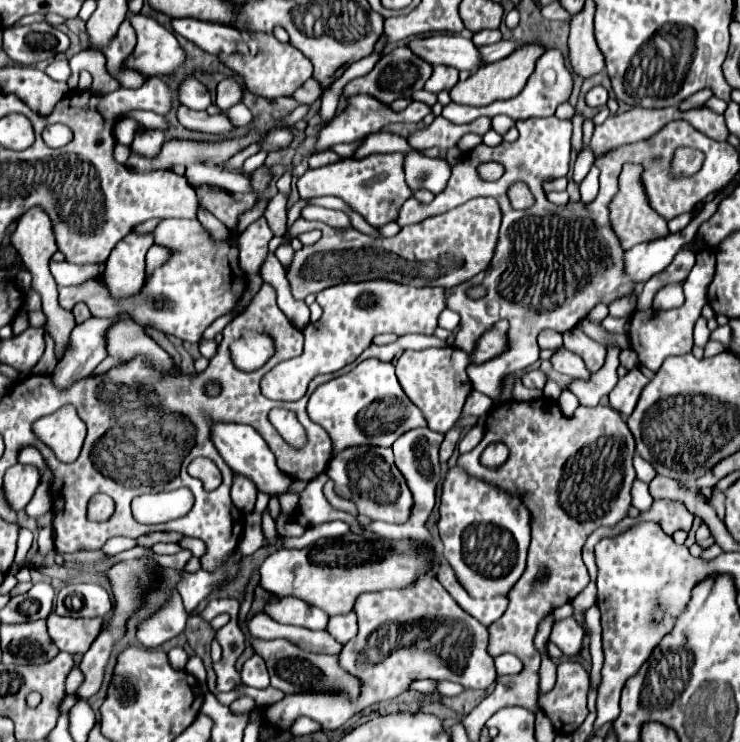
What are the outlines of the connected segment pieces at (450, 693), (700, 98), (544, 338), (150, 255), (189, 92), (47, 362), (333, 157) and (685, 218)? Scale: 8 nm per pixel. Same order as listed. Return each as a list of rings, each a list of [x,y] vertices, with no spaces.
[[[440,681],[440,683],[438,683],[438,691],[440,691],[442,695],[446,695],[446,697],[456,697],[456,695],[460,695],[460,693],[464,691],[464,687],[462,687],[462,685],[458,685],[458,683]]]
[[[710,88],[702,89],[692,95],[690,98],[683,101],[679,108],[682,111],[687,111],[693,108],[698,108],[704,105],[710,97],[713,96],[713,92]]]
[[[550,329],[542,331],[538,335],[538,345],[540,349],[554,349],[554,347],[562,347],[562,335],[560,333],[554,333]]]
[[[153,245],[146,254],[146,279],[150,277],[150,273],[154,273],[158,267],[162,267],[174,253],[170,253],[170,249],[164,249],[162,246]]]
[[[188,79],[180,85],[180,103],[190,109],[204,111],[212,105],[212,95],[198,79]]]
[[[46,331],[46,351],[42,355],[42,361],[38,361],[38,365],[34,367],[32,373],[52,373],[56,365],[58,365],[58,361],[56,361],[56,355],[54,355],[54,339]]]
[[[322,151],[322,153],[314,153],[310,157],[310,169],[318,169],[318,167],[324,167],[324,165],[330,165],[330,163],[336,163],[340,157],[334,153],[334,151]]]
[[[694,209],[692,211],[688,211],[688,213],[684,213],[684,215],[678,215],[678,217],[674,217],[674,219],[670,219],[668,221],[668,229],[670,229],[670,233],[676,233],[676,231],[682,231],[692,219],[696,217],[696,213],[694,213]]]

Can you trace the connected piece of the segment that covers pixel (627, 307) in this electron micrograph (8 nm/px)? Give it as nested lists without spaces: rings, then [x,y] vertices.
[[[636,295],[634,297],[622,297],[618,301],[614,301],[610,305],[610,315],[612,317],[624,317],[624,315],[630,315],[632,309],[636,305]]]

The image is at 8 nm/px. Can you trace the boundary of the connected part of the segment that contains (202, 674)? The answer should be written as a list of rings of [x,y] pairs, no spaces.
[[[194,655],[194,657],[190,657],[190,659],[188,659],[188,663],[186,663],[186,671],[188,671],[188,673],[192,673],[200,683],[204,683],[204,681],[206,681],[206,669],[204,669],[202,659],[200,659],[198,655]]]

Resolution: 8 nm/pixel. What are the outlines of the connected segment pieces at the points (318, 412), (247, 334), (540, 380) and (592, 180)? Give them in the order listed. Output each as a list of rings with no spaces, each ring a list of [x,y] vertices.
[[[366,359],[350,373],[322,383],[310,395],[306,411],[314,423],[328,431],[334,441],[334,453],[350,445],[392,447],[402,433],[416,427],[426,427],[426,419],[418,413],[418,407],[412,405],[406,393],[402,393],[394,365],[378,359]]]
[[[256,329],[244,331],[230,345],[232,363],[236,365],[236,369],[242,369],[246,373],[260,369],[264,363],[268,363],[268,359],[274,357],[274,353],[274,339],[268,333]]]
[[[534,369],[534,371],[530,371],[528,375],[524,375],[522,383],[524,383],[526,387],[536,387],[536,389],[542,389],[542,387],[544,387],[544,383],[546,383],[546,375],[544,375],[540,369]]]
[[[592,167],[590,173],[584,178],[584,181],[580,183],[580,195],[582,195],[584,203],[590,203],[598,195],[599,174],[600,171],[596,167]]]

